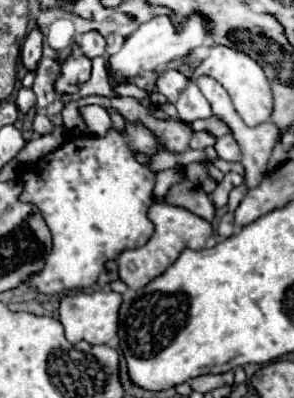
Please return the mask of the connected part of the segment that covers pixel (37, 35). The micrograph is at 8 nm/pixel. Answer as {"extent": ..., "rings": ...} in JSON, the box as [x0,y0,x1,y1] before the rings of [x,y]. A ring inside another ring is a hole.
{"extent":[21,30,43,72],"rings":[[[31,30],[21,48],[21,60],[29,72],[37,72],[41,60],[41,46],[43,46],[43,34],[39,30]]]}

